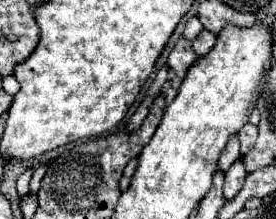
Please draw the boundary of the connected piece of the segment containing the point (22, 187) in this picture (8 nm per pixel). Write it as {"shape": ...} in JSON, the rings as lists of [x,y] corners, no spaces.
{"shape":[[[29,167],[25,173],[19,175],[19,179],[17,179],[17,193],[19,193],[19,197],[23,197],[23,195],[29,193],[29,181],[31,181],[31,175],[33,175],[33,169],[31,169],[31,167]]]}

